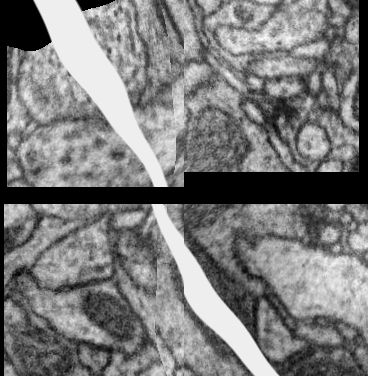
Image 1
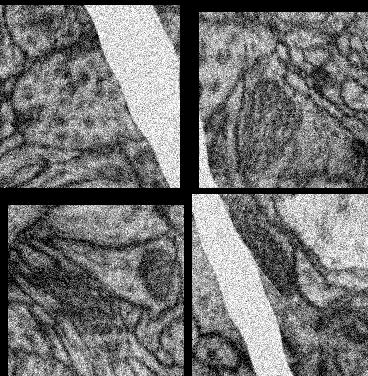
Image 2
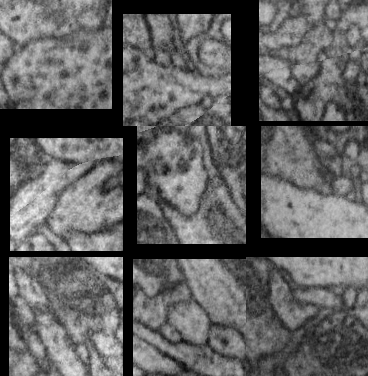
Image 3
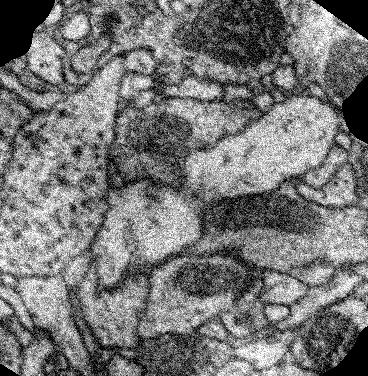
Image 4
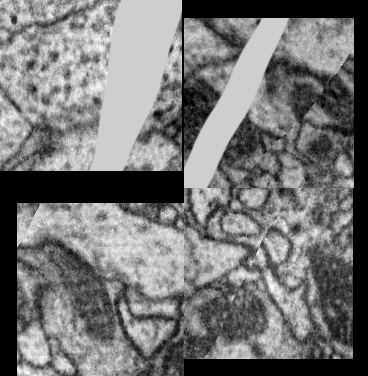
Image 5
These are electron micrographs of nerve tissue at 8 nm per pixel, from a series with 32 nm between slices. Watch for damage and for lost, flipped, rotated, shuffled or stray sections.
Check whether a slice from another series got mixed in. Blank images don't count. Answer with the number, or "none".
none

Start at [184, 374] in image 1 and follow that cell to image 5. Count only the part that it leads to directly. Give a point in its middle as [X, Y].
[62, 363]

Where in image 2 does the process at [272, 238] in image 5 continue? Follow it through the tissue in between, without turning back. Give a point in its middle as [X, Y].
[315, 58]

